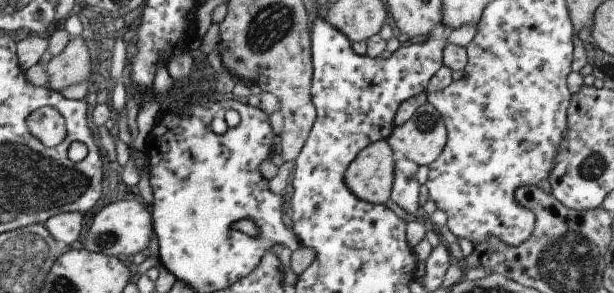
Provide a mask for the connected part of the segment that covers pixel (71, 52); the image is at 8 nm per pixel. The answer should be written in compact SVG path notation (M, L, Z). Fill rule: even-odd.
M80 36L70 38L66 47L43 65L48 77L46 87L57 91L82 81L93 82L90 77L90 58L84 39Z

